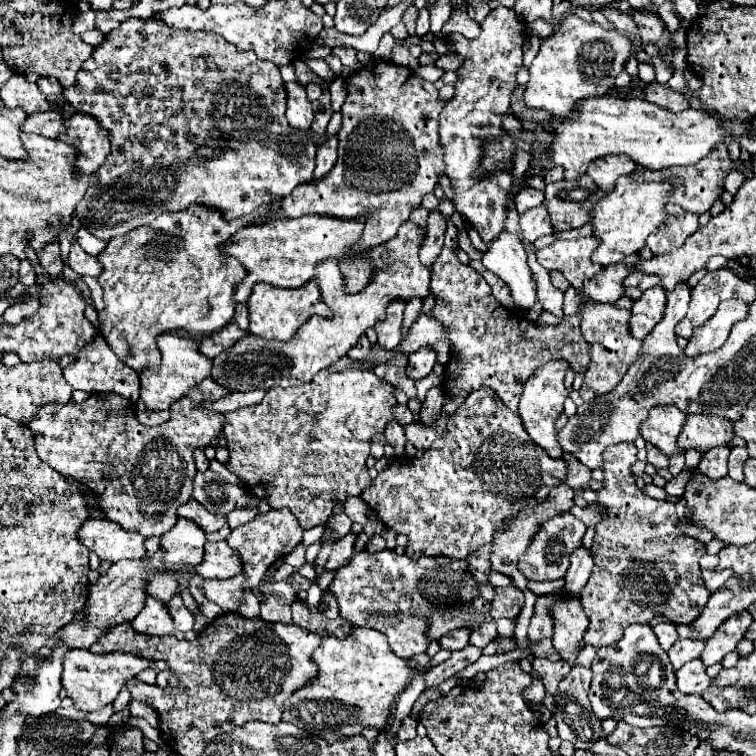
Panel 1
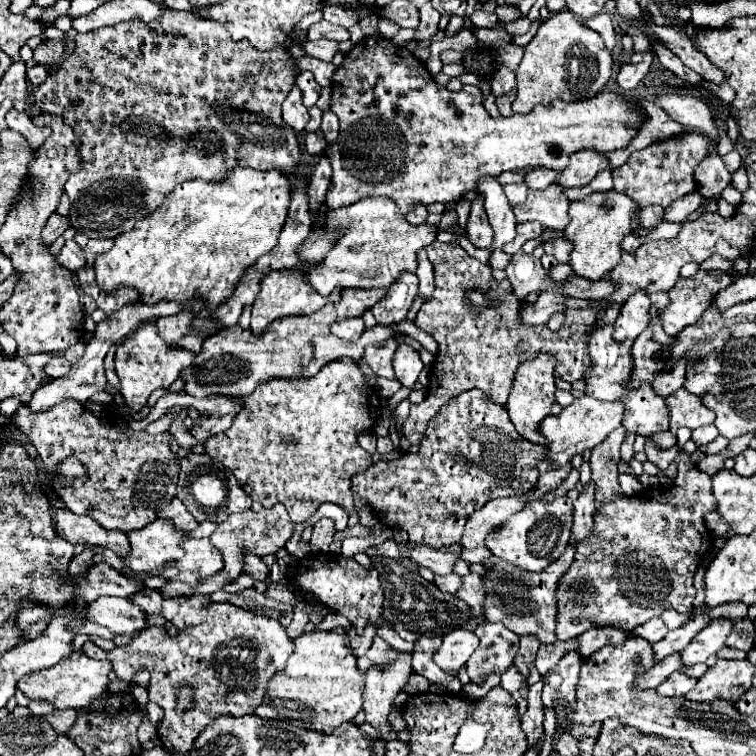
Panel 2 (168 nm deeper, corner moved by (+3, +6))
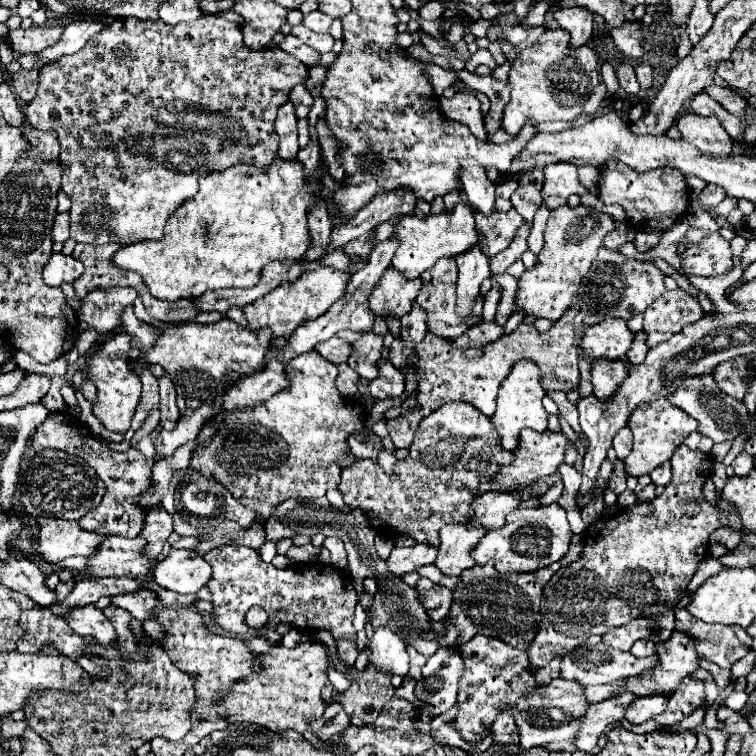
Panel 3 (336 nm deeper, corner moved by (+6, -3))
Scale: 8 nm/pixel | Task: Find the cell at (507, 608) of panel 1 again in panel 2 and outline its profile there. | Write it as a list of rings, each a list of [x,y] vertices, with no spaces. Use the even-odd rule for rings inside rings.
[[[477,573],[465,575],[461,579],[461,587],[455,591],[455,597],[465,601],[467,605],[471,605],[473,613],[479,615],[483,609],[483,601],[485,601],[485,585],[483,585],[481,575],[477,575]]]

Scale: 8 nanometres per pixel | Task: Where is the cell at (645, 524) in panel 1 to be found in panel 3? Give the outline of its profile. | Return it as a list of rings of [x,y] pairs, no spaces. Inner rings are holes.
[[[682,444],[676,448],[670,464],[672,480],[660,496],[656,496],[648,504],[622,508],[590,524],[584,532],[582,556],[576,562],[560,568],[544,586],[540,604],[540,630],[536,634],[536,642],[532,642],[532,646],[528,648],[528,658],[534,668],[548,666],[556,656],[562,658],[564,654],[568,654],[568,650],[578,648],[592,634],[606,634],[608,628],[616,628],[652,614],[664,614],[666,610],[674,610],[678,606],[692,574],[706,558],[710,534],[722,524],[718,522],[718,512],[704,500],[702,494],[702,486],[712,472],[712,458]]]

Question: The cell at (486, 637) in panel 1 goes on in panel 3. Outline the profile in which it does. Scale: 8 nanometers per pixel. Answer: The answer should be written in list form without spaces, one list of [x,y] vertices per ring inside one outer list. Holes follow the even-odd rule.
[[[440,646],[422,668],[422,680],[416,684],[416,696],[430,702],[438,716],[456,704],[458,684],[464,674],[464,658],[452,646]]]

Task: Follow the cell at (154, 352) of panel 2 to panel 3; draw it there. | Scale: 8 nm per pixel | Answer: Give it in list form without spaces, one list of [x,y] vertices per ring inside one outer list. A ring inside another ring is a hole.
[[[116,334],[112,338],[106,338],[100,348],[94,354],[94,360],[90,364],[90,380],[98,388],[98,398],[92,406],[96,418],[104,424],[104,428],[112,432],[128,432],[130,430],[130,420],[132,414],[140,402],[142,394],[142,382],[140,376],[132,372],[128,366],[128,354],[132,350],[132,336],[130,334]]]

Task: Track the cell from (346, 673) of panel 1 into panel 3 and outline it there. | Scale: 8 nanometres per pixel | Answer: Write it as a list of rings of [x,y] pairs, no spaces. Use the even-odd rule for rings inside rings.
[[[300,642],[294,648],[276,644],[268,654],[262,654],[264,670],[240,680],[226,696],[228,722],[252,722],[272,732],[294,730],[304,734],[310,724],[322,718],[328,702],[322,698],[322,688],[330,684],[328,672],[328,646],[322,642]]]

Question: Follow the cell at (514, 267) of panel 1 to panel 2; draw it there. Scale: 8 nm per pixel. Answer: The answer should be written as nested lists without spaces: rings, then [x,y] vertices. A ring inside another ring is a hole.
[[[479,177],[479,185],[475,189],[483,197],[483,207],[495,233],[493,247],[503,247],[515,237],[515,215],[503,187],[495,177]]]

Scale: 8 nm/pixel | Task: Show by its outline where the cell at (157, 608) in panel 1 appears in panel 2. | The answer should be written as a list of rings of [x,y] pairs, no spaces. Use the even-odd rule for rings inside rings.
[[[99,597],[87,605],[87,621],[103,625],[115,635],[135,633],[145,627],[143,611],[125,597]]]

